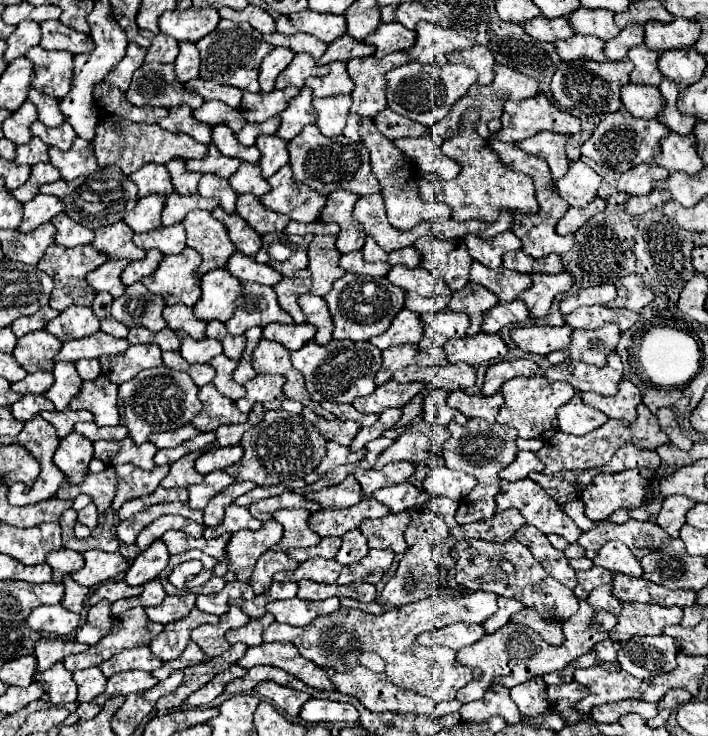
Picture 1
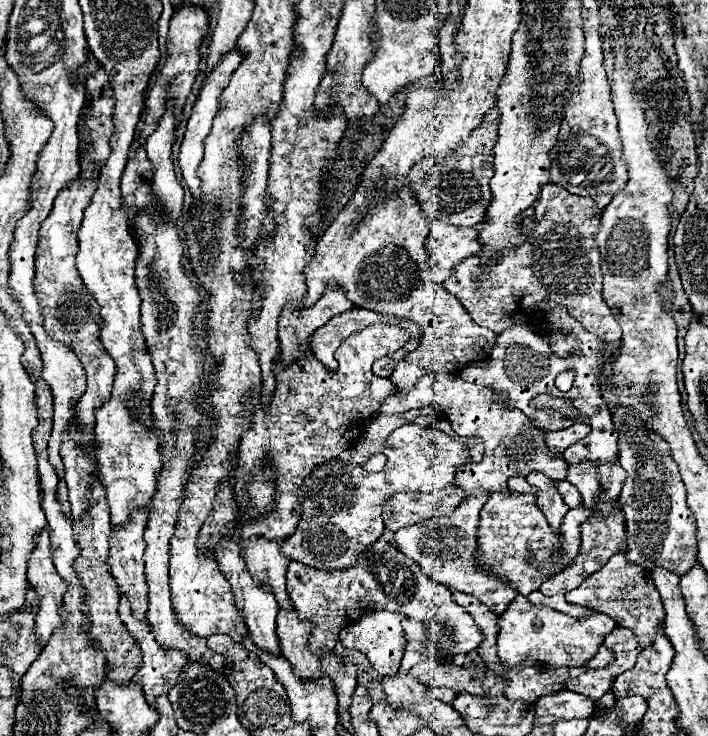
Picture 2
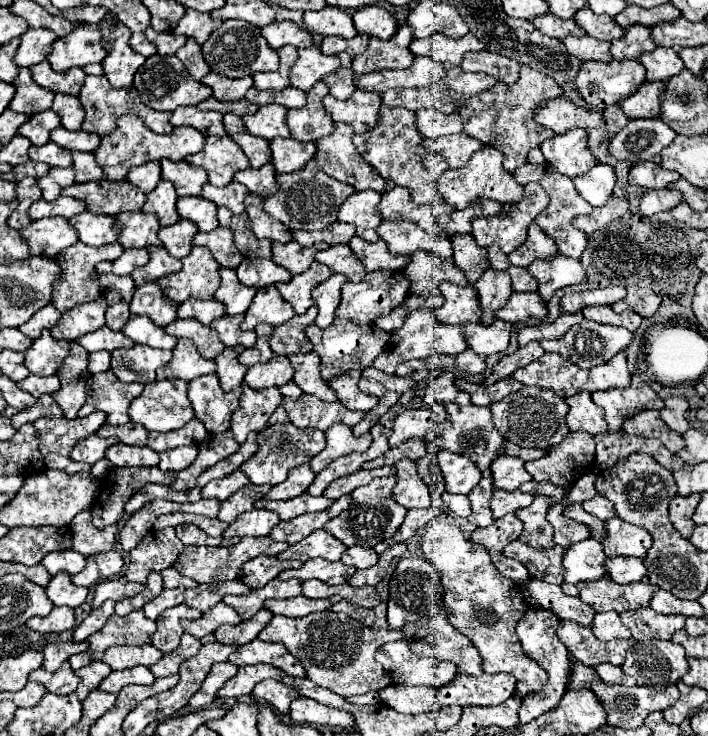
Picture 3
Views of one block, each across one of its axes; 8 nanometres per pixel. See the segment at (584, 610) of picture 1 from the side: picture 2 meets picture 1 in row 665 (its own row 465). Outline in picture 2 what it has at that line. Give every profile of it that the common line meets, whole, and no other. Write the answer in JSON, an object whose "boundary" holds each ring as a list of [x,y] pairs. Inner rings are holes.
{"boundary":[[[426,374],[422,376],[416,386],[412,388],[406,394],[402,394],[400,390],[392,390],[390,396],[384,398],[378,414],[400,414],[400,412],[406,412],[408,408],[420,408],[420,406],[426,406],[426,404],[440,404],[444,410],[446,410],[446,418],[448,422],[452,424],[452,430],[456,430],[458,434],[464,434],[464,436],[472,436],[472,438],[480,438],[482,444],[484,444],[484,458],[480,462],[472,462],[468,460],[464,464],[464,468],[460,468],[460,472],[456,474],[456,486],[464,488],[464,496],[474,496],[476,492],[480,490],[488,490],[488,492],[506,492],[506,482],[508,478],[512,476],[526,476],[526,472],[542,472],[546,474],[548,478],[554,478],[556,482],[558,480],[564,480],[566,472],[568,472],[568,464],[562,456],[552,456],[548,446],[546,446],[546,434],[536,426],[534,420],[528,420],[528,416],[524,416],[524,412],[520,410],[508,410],[501,399],[501,392],[490,390],[484,386],[479,386],[474,383],[470,383],[465,380],[460,380],[452,374]]]}

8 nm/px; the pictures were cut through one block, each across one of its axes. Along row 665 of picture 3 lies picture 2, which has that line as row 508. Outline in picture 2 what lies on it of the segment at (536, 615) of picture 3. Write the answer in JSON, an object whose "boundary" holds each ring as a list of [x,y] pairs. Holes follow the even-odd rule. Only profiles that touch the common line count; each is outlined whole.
{"boundary":[[[530,472],[530,474],[526,476],[526,480],[538,488],[536,506],[544,512],[548,524],[558,530],[560,524],[562,524],[564,514],[566,514],[570,508],[562,502],[562,498],[560,498],[560,494],[558,494],[558,490],[556,490],[556,482],[550,480],[550,478],[546,478],[544,474],[538,474],[538,472]]]}

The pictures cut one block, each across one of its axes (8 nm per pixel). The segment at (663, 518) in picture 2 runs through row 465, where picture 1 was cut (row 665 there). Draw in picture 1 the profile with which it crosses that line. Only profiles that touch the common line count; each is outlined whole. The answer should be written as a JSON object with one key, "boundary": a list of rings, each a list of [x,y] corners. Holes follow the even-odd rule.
{"boundary":[[[666,634],[632,636],[618,650],[620,666],[634,678],[652,678],[676,668],[676,646]]]}

